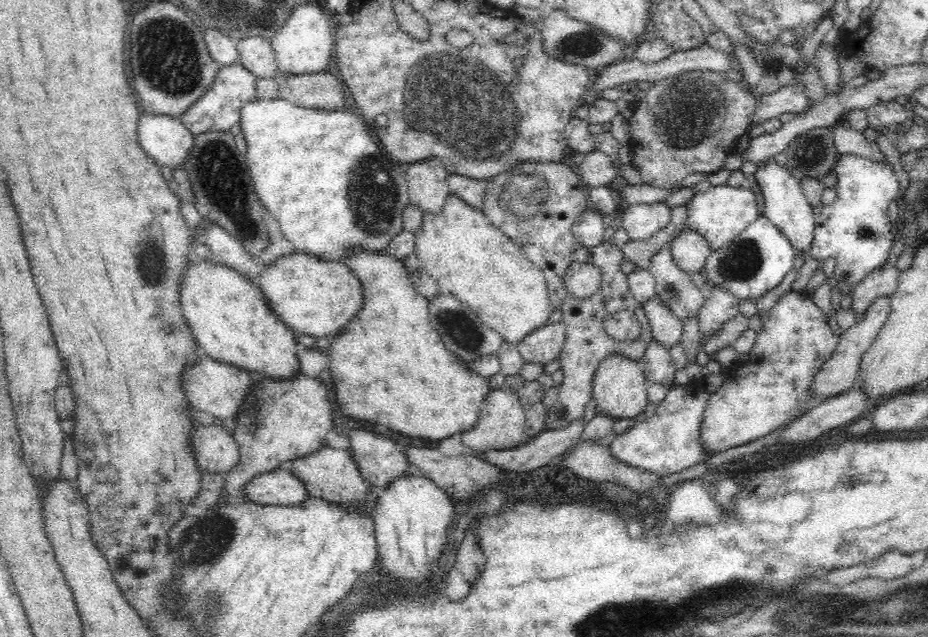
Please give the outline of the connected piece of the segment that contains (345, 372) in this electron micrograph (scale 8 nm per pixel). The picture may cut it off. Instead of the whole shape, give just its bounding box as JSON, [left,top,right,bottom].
[327,246,490,441]

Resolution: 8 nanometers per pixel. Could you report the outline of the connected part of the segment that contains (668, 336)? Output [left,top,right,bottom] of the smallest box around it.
[642,297,682,347]

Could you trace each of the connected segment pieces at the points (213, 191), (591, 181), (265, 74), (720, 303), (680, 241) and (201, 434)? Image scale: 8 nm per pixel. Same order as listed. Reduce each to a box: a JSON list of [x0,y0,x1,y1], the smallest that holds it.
[[184,131,270,256],[579,149,644,187],[234,36,277,79],[696,286,739,338],[669,229,711,273],[189,420,239,472]]

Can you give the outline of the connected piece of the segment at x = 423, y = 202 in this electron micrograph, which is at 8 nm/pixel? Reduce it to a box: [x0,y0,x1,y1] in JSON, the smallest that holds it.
[406,156,449,211]

